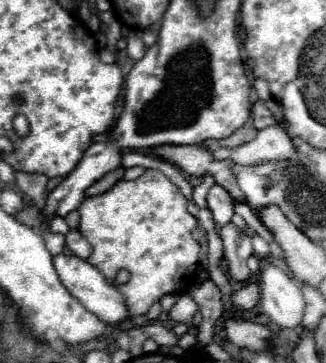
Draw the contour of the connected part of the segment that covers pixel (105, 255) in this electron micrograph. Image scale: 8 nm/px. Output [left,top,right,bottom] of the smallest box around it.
[80,169,200,317]

